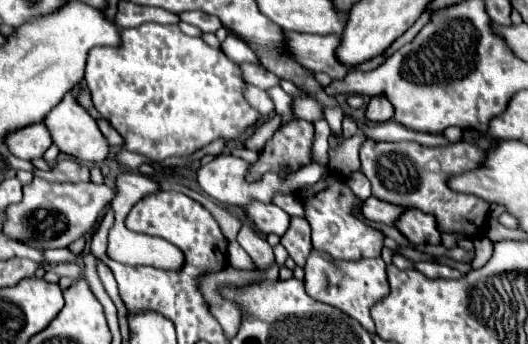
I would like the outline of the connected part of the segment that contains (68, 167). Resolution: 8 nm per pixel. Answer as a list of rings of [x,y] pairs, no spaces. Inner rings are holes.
[[[57,160],[51,170],[33,170],[33,174],[51,182],[89,182],[89,168],[75,160]]]

